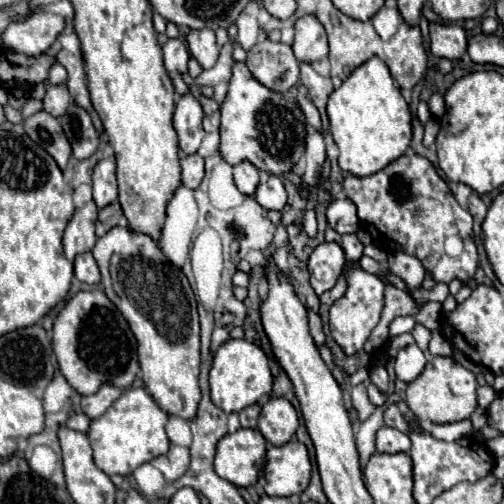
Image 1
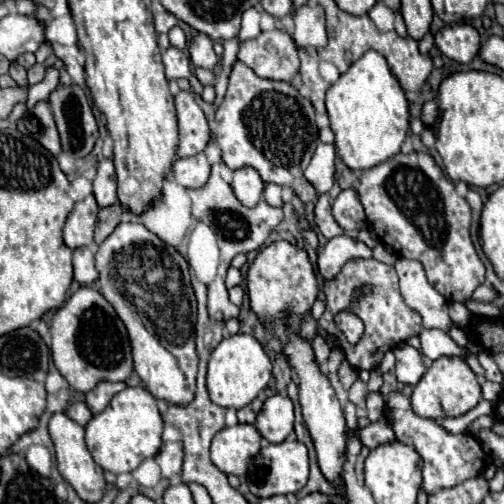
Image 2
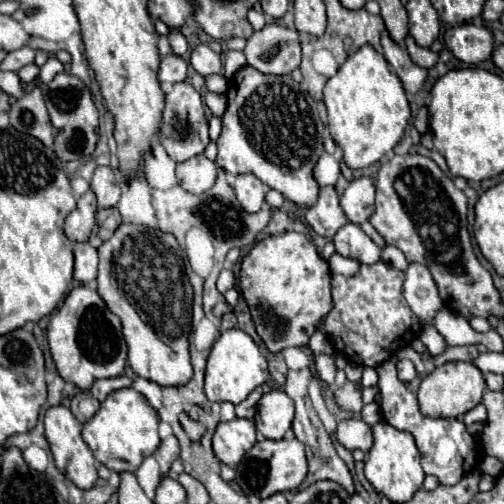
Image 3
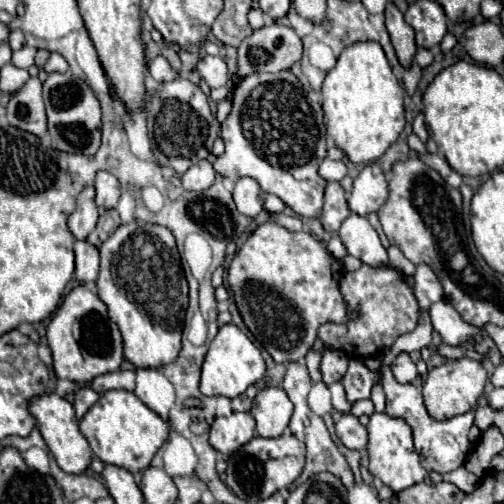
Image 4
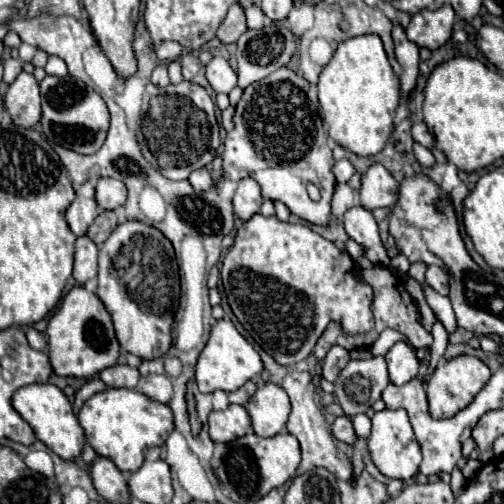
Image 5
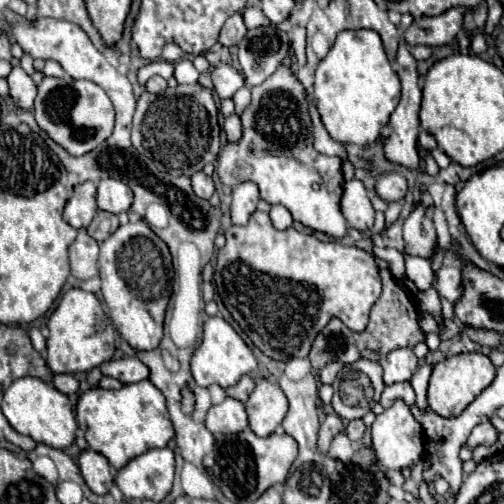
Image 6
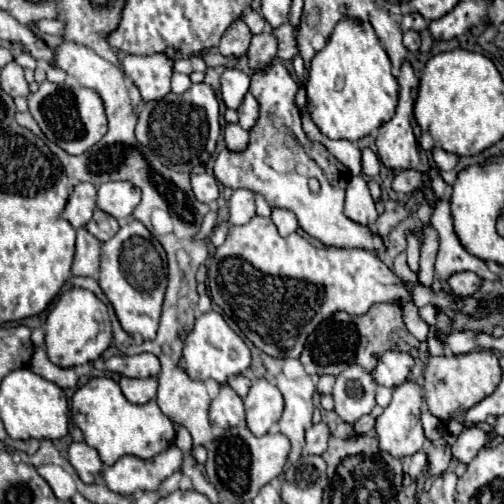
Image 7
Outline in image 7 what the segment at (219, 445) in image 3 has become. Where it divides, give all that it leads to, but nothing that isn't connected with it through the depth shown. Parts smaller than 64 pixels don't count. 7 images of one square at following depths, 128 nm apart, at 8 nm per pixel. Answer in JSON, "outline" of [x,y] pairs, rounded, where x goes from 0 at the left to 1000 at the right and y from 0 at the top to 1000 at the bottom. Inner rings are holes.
{"outline":[[[444,762],[437,770],[433,790],[425,790],[417,802],[417,837],[437,849],[464,849],[480,833],[484,833],[480,790],[452,762]]]}

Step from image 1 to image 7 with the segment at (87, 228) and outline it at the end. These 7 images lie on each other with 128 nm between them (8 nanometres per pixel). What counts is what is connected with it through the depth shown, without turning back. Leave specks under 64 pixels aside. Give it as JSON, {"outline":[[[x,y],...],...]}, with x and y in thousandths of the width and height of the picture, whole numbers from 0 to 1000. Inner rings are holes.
{"outline":[[[163,361],[163,365],[147,369],[123,429],[147,452],[159,452],[159,448],[175,444],[175,437],[183,433],[187,413],[190,413],[190,369],[179,365],[179,361]]]}

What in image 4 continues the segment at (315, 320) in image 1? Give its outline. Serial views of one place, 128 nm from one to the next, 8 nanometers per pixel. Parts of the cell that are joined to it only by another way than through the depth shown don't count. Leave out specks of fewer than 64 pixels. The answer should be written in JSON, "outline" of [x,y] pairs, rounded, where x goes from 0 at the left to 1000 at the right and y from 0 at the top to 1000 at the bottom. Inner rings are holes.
{"outline":[[[651,690],[651,694],[639,702],[635,738],[639,738],[639,758],[643,758],[643,762],[659,762],[659,758],[679,754],[687,730],[690,730],[690,710],[687,710],[683,698]]]}

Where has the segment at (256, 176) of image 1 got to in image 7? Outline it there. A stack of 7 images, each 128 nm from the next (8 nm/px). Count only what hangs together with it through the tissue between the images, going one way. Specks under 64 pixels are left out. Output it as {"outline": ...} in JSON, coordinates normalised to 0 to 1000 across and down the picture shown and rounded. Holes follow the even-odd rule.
{"outline":[[[488,373],[464,377],[464,385],[456,393],[456,437],[452,440],[464,448],[480,448],[492,437],[500,437],[504,425],[508,425],[504,381],[488,377]]]}

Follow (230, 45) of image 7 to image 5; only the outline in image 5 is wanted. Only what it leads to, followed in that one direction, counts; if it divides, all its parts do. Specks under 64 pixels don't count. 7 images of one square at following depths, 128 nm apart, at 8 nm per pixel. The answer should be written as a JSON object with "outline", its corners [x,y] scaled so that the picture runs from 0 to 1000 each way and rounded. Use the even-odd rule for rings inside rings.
{"outline":[[[468,4],[468,8],[460,8],[460,16],[452,20],[448,36],[440,40],[440,48],[437,48],[429,71],[433,71],[444,87],[460,87],[460,83],[468,83],[488,60],[492,60],[492,52],[488,52],[484,20],[480,20],[476,4]]]}

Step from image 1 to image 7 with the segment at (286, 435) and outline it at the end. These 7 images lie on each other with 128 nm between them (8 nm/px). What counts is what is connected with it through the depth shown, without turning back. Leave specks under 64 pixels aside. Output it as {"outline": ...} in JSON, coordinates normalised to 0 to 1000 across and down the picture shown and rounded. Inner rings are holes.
{"outline":[[[516,750],[496,770],[492,786],[484,790],[488,810],[488,841],[508,865],[524,865],[540,841],[548,841],[563,817],[563,790],[560,778],[536,762],[532,754]]]}

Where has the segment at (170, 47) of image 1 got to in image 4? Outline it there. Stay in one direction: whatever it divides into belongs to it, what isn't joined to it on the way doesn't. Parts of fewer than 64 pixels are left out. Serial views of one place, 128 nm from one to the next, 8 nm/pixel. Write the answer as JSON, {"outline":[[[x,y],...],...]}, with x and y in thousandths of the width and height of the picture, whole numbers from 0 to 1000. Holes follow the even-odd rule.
{"outline":[[[310,111],[306,123],[298,127],[298,151],[313,163],[337,163],[337,159],[349,159],[357,147],[333,127],[329,115],[321,111]]]}

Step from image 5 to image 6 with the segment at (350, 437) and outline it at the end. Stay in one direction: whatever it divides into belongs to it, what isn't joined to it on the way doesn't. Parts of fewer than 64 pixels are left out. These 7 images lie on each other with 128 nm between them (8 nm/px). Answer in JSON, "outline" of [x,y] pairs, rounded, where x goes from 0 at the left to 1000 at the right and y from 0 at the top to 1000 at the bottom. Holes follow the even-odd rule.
{"outline":[[[651,821],[647,833],[639,837],[635,845],[635,857],[631,857],[631,889],[639,897],[651,897],[655,889],[655,877],[667,861],[675,861],[683,853],[683,841],[679,841],[679,829],[671,821]]]}

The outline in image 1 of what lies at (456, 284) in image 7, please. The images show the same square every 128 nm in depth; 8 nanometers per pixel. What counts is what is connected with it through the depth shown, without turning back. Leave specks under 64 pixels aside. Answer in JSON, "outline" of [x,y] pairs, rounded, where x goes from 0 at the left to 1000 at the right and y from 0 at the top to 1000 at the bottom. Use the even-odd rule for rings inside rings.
{"outline":[[[782,500],[770,508],[770,532],[790,544],[813,575],[825,575],[837,567],[841,560],[841,528],[833,524],[833,516],[825,508],[810,508],[806,500]]]}

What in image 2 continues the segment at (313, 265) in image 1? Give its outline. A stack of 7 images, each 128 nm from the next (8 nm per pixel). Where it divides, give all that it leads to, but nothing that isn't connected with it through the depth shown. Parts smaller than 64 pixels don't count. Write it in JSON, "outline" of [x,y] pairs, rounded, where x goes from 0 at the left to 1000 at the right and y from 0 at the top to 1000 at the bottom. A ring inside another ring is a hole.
{"outline":[[[675,464],[659,476],[651,476],[635,496],[631,496],[631,516],[627,516],[627,540],[643,556],[663,556],[679,528],[698,516],[698,512],[738,512],[738,496],[718,484],[714,476],[698,476],[690,464]]]}

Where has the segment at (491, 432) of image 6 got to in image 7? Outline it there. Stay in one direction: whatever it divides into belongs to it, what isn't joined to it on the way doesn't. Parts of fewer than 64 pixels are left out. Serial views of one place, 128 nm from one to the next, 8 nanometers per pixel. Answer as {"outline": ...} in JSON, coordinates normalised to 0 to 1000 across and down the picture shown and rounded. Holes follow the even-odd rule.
{"outline":[[[929,849],[897,881],[897,905],[905,905],[913,917],[929,921],[952,897],[952,889],[960,889],[964,877],[968,877],[968,861],[960,853]]]}

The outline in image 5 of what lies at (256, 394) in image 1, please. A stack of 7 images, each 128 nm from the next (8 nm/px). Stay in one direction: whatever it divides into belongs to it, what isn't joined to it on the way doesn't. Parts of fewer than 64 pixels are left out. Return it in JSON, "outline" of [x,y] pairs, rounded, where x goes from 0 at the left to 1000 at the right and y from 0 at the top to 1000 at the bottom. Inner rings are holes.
{"outline":[[[440,631],[421,647],[417,671],[393,710],[389,722],[389,758],[397,778],[425,778],[425,774],[444,774],[444,778],[464,778],[480,770],[492,754],[512,746],[520,738],[520,714],[516,702],[500,690],[500,683],[468,655],[468,647],[456,639],[456,631]]]}

